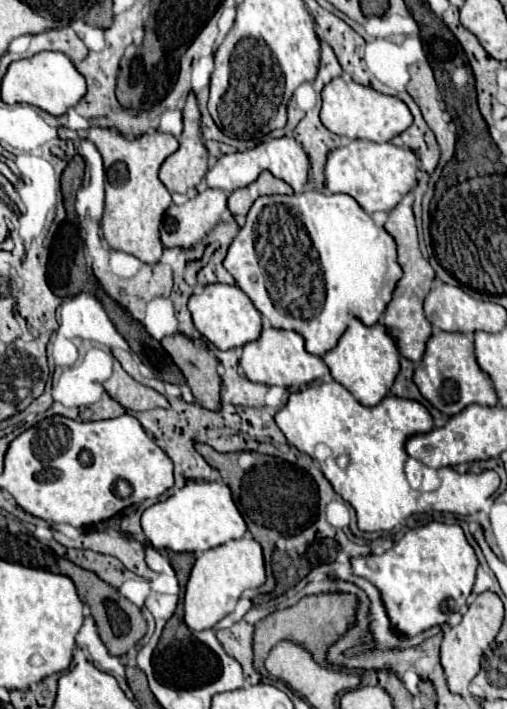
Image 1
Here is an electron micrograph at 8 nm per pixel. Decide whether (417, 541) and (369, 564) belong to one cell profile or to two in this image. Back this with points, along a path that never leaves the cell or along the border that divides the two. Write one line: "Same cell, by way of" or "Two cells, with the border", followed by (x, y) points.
Same cell, by way of (415, 556)

